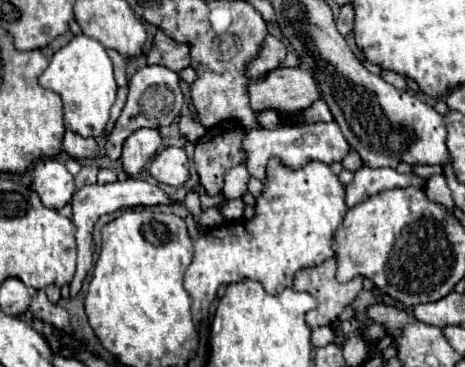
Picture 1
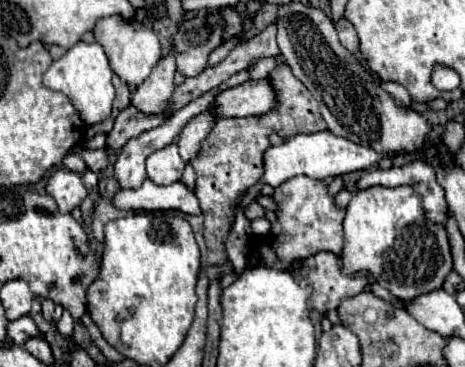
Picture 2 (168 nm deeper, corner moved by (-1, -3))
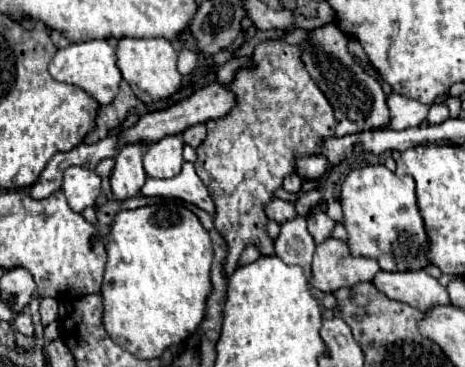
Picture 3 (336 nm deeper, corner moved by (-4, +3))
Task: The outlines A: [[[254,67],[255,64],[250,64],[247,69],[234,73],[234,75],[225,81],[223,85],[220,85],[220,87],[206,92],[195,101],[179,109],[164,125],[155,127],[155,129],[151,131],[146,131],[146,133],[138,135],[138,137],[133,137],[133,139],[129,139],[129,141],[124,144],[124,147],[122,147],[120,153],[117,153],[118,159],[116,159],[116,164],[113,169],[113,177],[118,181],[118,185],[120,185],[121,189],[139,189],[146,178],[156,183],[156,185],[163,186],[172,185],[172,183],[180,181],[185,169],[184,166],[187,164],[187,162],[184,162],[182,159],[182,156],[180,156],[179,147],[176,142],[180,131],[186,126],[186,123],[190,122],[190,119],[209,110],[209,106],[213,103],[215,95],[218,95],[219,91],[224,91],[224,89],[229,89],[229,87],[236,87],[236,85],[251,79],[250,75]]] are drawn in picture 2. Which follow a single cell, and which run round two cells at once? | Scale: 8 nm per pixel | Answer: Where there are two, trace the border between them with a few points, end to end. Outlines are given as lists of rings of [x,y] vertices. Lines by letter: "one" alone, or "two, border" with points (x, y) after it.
A: two, border (175, 141), (166, 144), (162, 148), (158, 148), (145, 160), (144, 166), (147, 177)

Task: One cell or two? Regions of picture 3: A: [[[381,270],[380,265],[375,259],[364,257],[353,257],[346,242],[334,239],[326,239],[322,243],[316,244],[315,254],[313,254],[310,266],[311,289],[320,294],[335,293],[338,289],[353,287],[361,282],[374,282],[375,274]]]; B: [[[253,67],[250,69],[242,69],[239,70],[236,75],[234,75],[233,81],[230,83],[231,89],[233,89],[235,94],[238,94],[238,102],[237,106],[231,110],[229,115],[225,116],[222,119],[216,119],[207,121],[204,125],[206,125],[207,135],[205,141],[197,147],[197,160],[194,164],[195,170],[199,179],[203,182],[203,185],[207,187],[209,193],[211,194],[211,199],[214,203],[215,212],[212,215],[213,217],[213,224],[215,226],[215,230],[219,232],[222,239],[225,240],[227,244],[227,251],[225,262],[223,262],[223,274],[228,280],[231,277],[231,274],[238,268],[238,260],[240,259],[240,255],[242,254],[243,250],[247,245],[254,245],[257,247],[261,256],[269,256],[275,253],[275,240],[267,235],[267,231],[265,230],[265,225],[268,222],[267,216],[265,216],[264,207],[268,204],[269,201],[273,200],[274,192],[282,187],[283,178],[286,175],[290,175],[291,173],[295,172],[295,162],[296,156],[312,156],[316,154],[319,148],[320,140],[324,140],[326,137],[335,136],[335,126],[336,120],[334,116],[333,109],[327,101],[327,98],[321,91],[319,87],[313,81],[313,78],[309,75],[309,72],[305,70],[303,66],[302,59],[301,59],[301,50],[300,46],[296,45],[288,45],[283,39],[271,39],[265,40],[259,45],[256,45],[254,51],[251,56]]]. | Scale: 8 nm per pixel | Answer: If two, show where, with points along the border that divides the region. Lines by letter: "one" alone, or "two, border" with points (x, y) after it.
A: one
B: one

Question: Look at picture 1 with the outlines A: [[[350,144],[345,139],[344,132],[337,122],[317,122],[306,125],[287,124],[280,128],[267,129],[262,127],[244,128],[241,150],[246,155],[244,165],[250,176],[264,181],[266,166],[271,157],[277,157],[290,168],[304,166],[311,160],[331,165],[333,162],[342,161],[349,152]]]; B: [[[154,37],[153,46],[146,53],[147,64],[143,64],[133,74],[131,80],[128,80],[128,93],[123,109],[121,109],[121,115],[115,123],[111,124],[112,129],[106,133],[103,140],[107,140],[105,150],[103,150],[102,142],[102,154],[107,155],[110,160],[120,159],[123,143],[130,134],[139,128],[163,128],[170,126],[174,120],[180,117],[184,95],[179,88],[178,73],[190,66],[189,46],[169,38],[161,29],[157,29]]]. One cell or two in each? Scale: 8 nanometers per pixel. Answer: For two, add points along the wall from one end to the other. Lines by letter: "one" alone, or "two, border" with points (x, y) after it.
A: one
B: two, border (145, 64), (160, 64), (177, 73)

